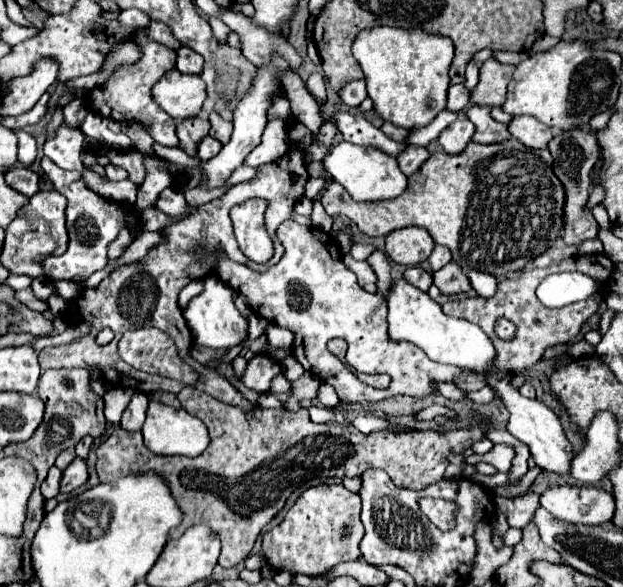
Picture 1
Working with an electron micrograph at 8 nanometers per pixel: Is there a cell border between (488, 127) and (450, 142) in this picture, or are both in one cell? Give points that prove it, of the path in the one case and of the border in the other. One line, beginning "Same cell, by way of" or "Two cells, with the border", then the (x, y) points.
Two cells, with the border (464, 116), (467, 116), (475, 124), (476, 129), (472, 140)

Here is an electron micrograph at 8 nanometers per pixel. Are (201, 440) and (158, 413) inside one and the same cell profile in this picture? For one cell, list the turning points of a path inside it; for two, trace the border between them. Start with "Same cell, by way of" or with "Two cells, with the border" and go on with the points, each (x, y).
Same cell, by way of (175, 435)

